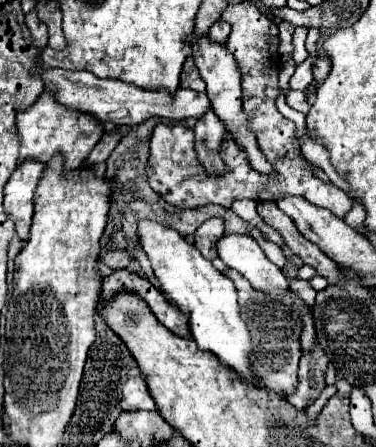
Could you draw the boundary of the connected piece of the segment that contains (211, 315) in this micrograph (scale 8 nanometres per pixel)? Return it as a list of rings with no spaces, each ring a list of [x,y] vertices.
[[[140,220],[138,240],[148,254],[154,276],[160,282],[162,292],[184,312],[190,314],[190,332],[200,350],[214,352],[222,364],[234,368],[242,380],[258,382],[250,368],[250,330],[240,318],[240,308],[236,302],[236,288],[230,278],[220,274],[210,260],[206,260],[196,246],[188,244],[176,230],[162,226],[158,222]]]

